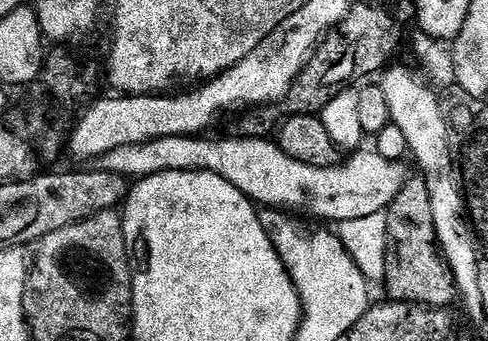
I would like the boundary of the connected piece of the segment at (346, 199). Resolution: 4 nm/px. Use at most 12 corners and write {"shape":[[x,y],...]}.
{"shape":[[177,135],[96,161],[127,181],[211,171],[255,205],[333,225],[385,212],[405,162],[332,167],[266,137]]}

